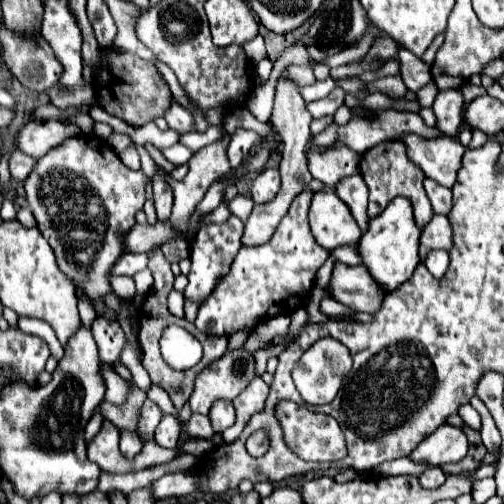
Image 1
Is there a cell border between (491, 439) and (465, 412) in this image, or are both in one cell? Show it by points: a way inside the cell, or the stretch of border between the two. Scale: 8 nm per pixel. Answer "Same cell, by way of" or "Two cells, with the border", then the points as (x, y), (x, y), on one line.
Two cells, with the border (470, 403), (474, 407), (474, 410), (478, 411), (478, 414), (481, 418), (481, 428), (479, 431)

